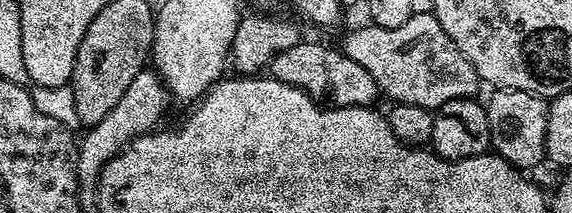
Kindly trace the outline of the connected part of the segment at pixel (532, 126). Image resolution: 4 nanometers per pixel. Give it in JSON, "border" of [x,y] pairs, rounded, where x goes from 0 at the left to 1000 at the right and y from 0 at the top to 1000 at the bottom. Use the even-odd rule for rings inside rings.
{"border":[[[869,418],[850,474],[848,540],[853,563],[855,667],[867,732],[885,746],[911,803],[930,803],[937,770],[953,751],[955,559],[958,474],[920,427]]]}

